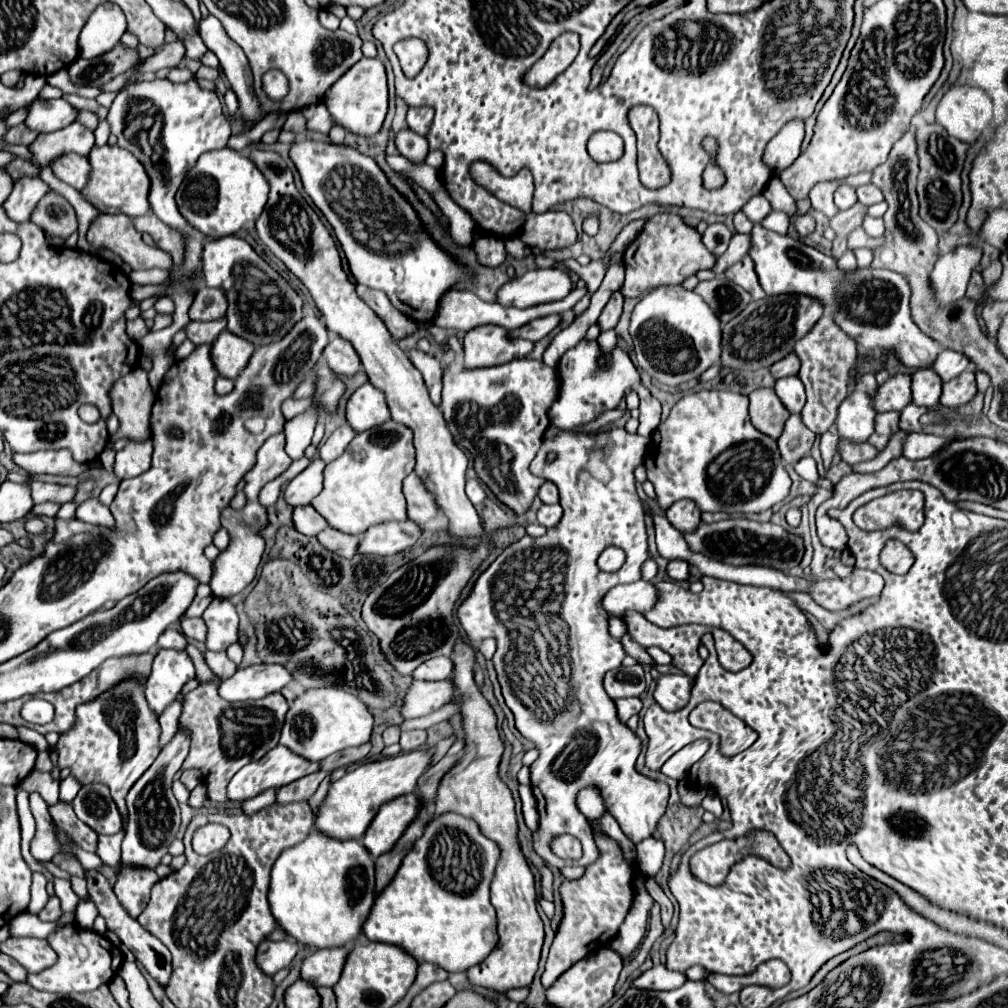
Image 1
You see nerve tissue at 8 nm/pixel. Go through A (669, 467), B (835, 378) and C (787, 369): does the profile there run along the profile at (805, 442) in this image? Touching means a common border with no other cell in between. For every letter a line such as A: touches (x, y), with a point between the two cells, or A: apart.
A: touches (779, 453)
B: touches (807, 426)
C: apart

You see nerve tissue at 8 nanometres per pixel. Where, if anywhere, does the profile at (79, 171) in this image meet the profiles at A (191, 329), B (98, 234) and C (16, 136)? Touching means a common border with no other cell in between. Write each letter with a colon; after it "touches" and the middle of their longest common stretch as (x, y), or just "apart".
A: apart
B: apart
C: apart

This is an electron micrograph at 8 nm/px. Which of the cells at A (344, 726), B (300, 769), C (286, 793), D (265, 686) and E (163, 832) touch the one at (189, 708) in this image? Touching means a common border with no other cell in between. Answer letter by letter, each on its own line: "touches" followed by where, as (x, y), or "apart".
A: touches (284, 719)
B: touches (242, 767)
C: apart
D: touches (242, 700)
E: touches (189, 744)

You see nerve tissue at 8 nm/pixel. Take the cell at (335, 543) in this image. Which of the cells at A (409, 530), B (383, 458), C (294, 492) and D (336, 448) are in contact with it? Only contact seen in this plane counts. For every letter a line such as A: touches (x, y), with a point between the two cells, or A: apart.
A: touches (357, 544)
B: touches (343, 531)
C: apart
D: apart

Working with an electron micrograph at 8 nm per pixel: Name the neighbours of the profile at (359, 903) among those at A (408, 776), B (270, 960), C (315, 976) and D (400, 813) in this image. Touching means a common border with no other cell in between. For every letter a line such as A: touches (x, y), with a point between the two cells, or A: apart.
A: touches (335, 838)
B: touches (293, 942)
C: touches (331, 947)
D: touches (367, 850)

